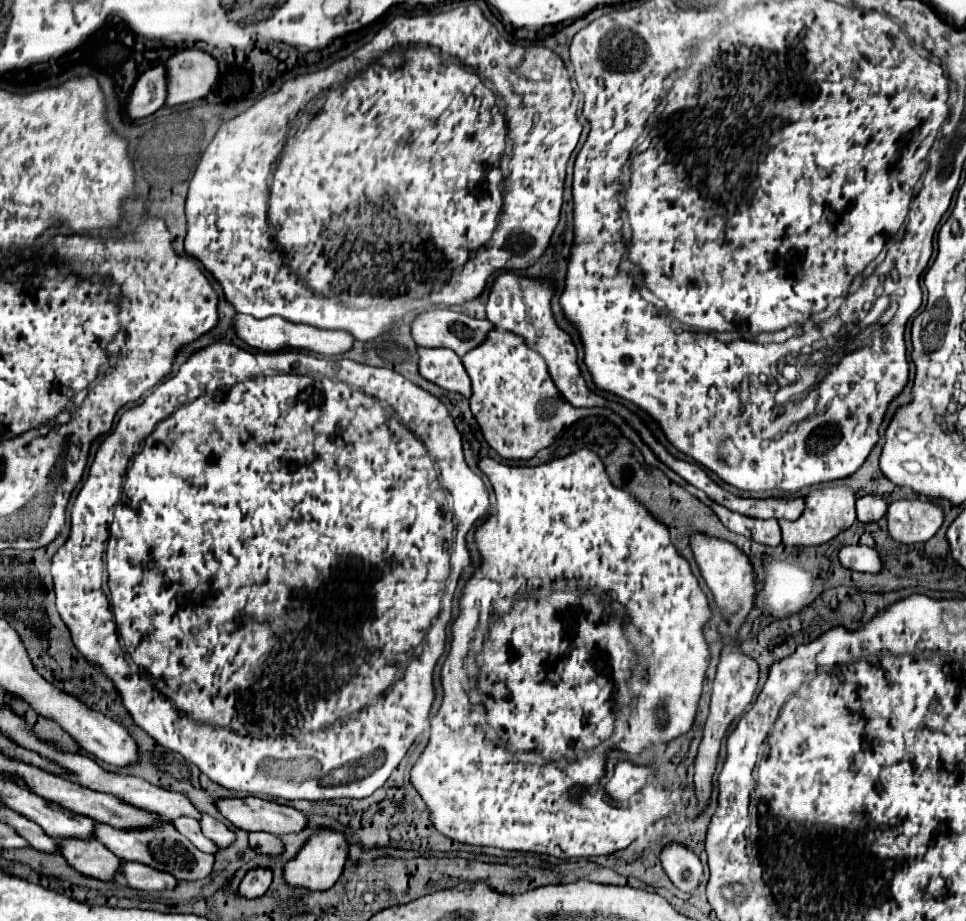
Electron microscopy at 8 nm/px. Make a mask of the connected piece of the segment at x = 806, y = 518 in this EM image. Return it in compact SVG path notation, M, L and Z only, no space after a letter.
M824 487L824 489L814 489L806 497L806 507L804 513L796 521L784 521L780 519L780 529L782 529L782 543L784 545L798 545L798 547L808 547L808 545L822 545L834 539L838 533L848 529L856 521L856 511L854 511L854 491L848 487Z

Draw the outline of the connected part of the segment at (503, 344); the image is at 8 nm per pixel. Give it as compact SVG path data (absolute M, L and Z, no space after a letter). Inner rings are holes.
M508 331L492 333L492 337L488 337L488 341L484 341L484 345L472 349L472 353L466 353L462 357L462 361L464 361L464 367L468 369L468 375L472 377L472 391L474 393L470 397L470 409L476 417L476 421L480 423L480 429L482 429L488 445L506 459L530 459L530 457L534 457L536 451L554 443L556 435L560 435L566 427L570 427L578 419L592 417L592 415L600 415L600 417L606 417L606 419L610 419L610 422L616 423L616 426L627 439L628 435L640 437L612 409L576 409L564 399L552 401L552 398L559 398L560 393L552 379L548 377L548 369L546 369L544 359L538 353L534 353L532 349L528 349L524 345L524 341L520 341L520 337L516 337L514 333L508 333Z

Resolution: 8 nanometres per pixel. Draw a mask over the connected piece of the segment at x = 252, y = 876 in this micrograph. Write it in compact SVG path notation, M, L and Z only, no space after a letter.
M254 867L242 879L242 883L238 887L238 893L244 895L244 897L260 897L260 895L266 893L270 883L272 883L272 869Z

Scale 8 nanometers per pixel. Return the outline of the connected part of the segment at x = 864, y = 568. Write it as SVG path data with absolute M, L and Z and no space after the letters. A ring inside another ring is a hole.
M846 545L840 549L838 559L842 567L862 571L862 573L876 573L882 569L878 551L866 545Z

